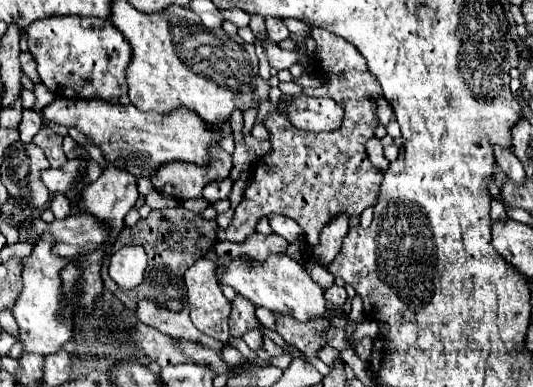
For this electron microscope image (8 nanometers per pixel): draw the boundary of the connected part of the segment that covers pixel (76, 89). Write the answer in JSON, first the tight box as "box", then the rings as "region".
{"box":[27,18,133,98],"region":[[[43,18],[41,22],[33,22],[27,30],[29,52],[37,60],[37,72],[43,84],[61,98],[119,98],[127,94],[127,66],[131,62],[133,50],[127,38],[105,18]]]}

